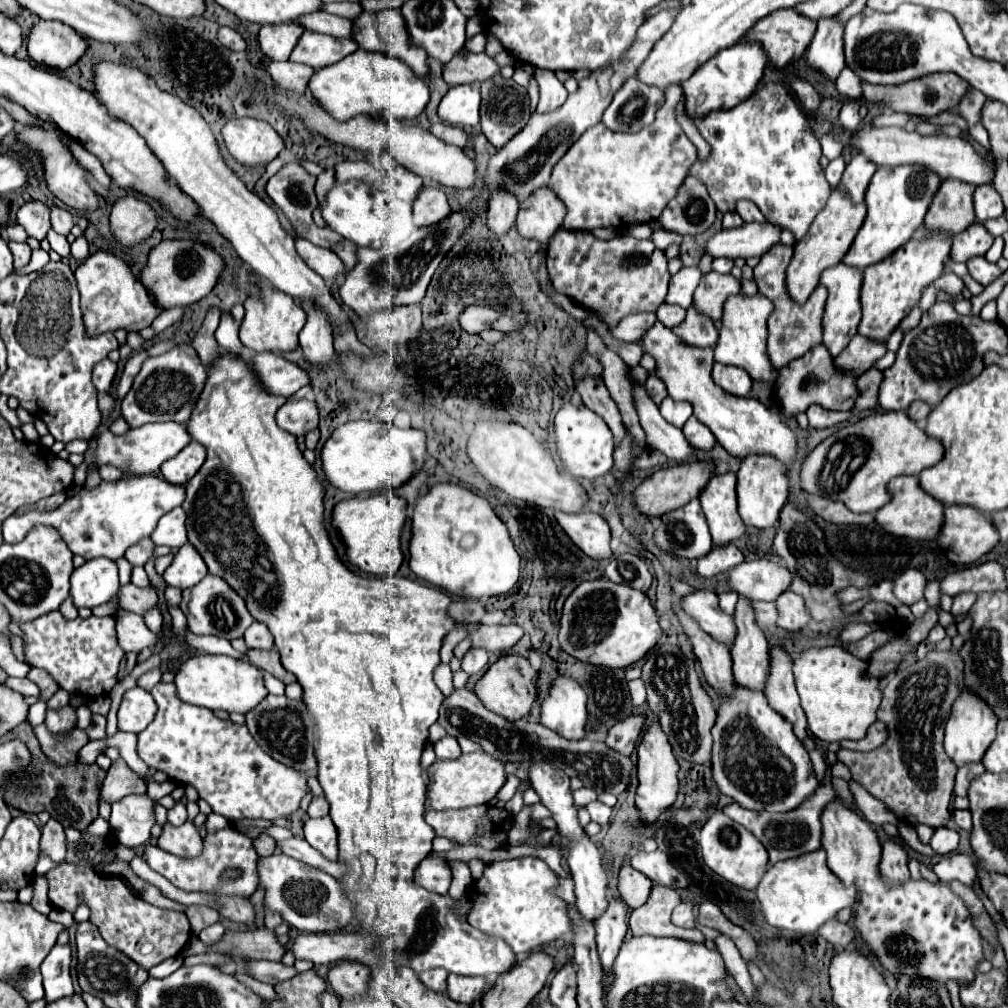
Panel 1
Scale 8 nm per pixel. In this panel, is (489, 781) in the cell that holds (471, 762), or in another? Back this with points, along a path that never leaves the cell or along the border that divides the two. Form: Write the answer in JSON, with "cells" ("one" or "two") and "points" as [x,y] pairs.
{"cells":"one","points":[[481,760]]}

